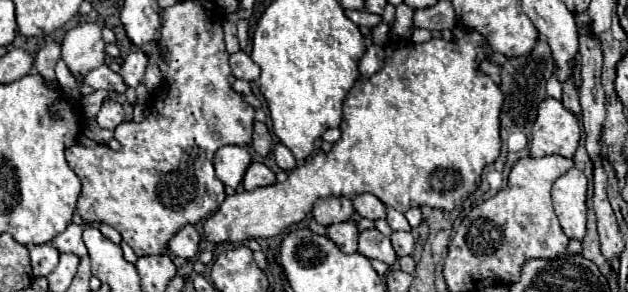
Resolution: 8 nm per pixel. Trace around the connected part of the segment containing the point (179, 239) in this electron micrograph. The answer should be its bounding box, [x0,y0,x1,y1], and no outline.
[169,225,199,259]

